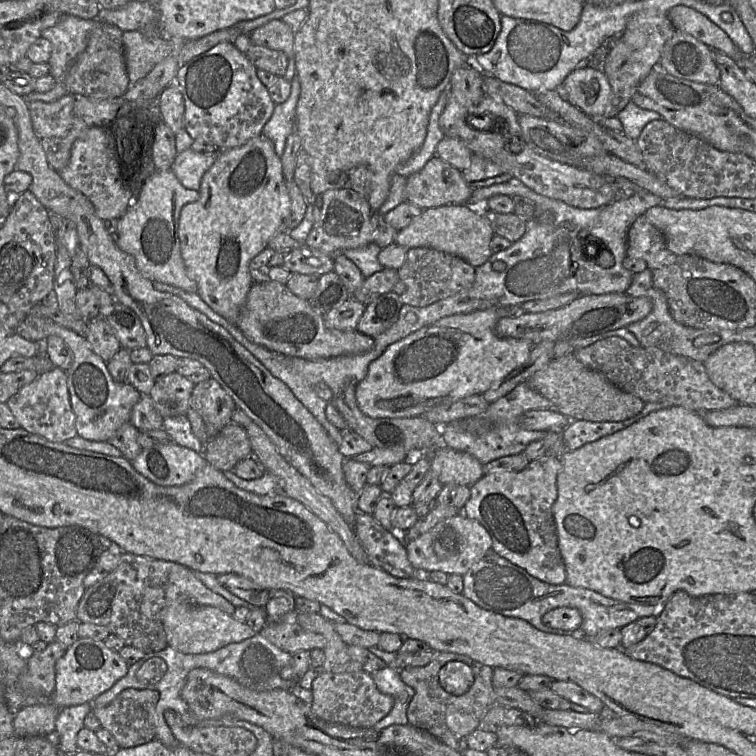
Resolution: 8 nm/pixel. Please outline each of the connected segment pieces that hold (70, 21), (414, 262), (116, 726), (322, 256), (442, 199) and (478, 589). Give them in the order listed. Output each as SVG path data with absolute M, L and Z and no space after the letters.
M62 14L57 24L42 31L41 36L53 45L51 57L47 63L56 85L44 93L33 91L29 95L24 95L23 98L27 103L52 102L69 93L65 85L67 70L86 48L91 32L100 25L102 23L97 18L82 19Z
M427 247L410 248L407 252L405 262L397 270L399 281L405 284L406 290L400 295L404 305L423 307L439 300L453 296L469 289L475 281L475 268L462 258Z
M129 688L122 691L107 706L94 708L93 714L99 720L101 727L113 735L120 748L131 748L156 738L156 705L159 698L160 694L157 691Z
M296 244L283 265L291 273L321 276L334 271L333 257L306 244Z
M438 156L432 157L418 172L407 177L405 201L421 209L468 204L473 188L459 170Z
M492 550L463 575L463 586L462 595L481 608L503 616L523 619L538 630L559 635L566 635L566 631L550 628L542 621L543 616L548 611L557 607L565 606L578 609L582 614L581 628L587 636L595 636L604 630L622 628L642 617L658 617L665 607L665 603L622 602L606 597L594 590L574 587L566 583L549 584L531 576L523 568L511 563Z

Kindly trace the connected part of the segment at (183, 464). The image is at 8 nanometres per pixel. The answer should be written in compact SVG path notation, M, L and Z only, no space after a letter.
M171 440L142 449L131 463L137 472L160 486L186 484L208 465L201 452Z

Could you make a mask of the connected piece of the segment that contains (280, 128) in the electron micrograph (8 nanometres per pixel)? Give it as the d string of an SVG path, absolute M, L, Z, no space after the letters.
M288 57L287 70L283 77L291 81L291 93L285 102L275 106L271 118L262 130L262 135L273 142L278 156L283 154L287 138L296 132L296 107L301 87L294 57Z

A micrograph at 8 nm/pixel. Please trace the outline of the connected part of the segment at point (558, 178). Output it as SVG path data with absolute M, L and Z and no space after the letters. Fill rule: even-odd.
M454 95L449 96L439 117L439 126L445 137L461 140L473 156L491 160L540 195L580 209L605 207L617 199L615 188L605 176L536 153L523 137L518 113L489 95L479 102L460 102ZM474 112L482 113L483 122L469 125L468 117Z

